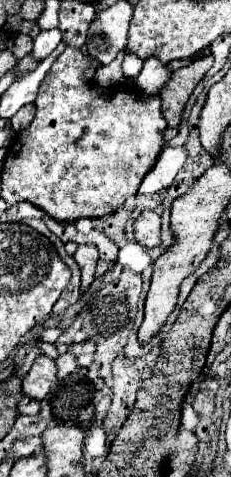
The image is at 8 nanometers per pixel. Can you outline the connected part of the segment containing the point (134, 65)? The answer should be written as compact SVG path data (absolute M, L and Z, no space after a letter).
M125 51L125 61L123 61L123 71L125 71L125 77L135 77L135 73L141 71L141 63L143 59L139 59L137 55Z

